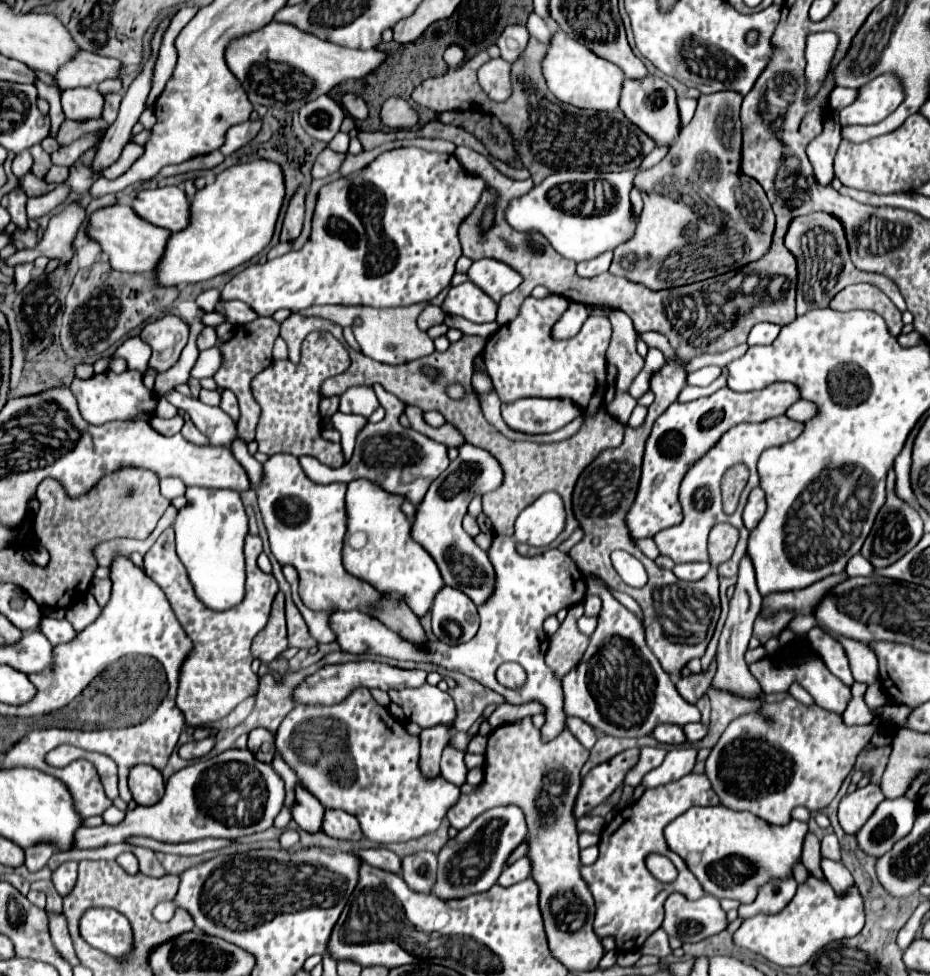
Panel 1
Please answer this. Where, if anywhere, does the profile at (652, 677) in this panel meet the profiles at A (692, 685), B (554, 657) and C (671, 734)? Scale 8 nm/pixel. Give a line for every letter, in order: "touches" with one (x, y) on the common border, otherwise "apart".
A: touches (681, 695)
B: touches (580, 659)
C: touches (666, 723)

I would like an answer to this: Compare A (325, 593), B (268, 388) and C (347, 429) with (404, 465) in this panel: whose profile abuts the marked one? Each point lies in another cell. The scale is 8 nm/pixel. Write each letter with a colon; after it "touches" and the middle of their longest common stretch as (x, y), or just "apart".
A: touches (317, 480)
B: touches (320, 462)
C: touches (355, 444)

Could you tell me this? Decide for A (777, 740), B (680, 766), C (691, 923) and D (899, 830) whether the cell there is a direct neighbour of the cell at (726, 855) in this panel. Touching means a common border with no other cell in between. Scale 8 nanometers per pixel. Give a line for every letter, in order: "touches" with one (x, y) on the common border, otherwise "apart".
A: touches (754, 815)
B: apart
C: touches (713, 895)
D: apart

